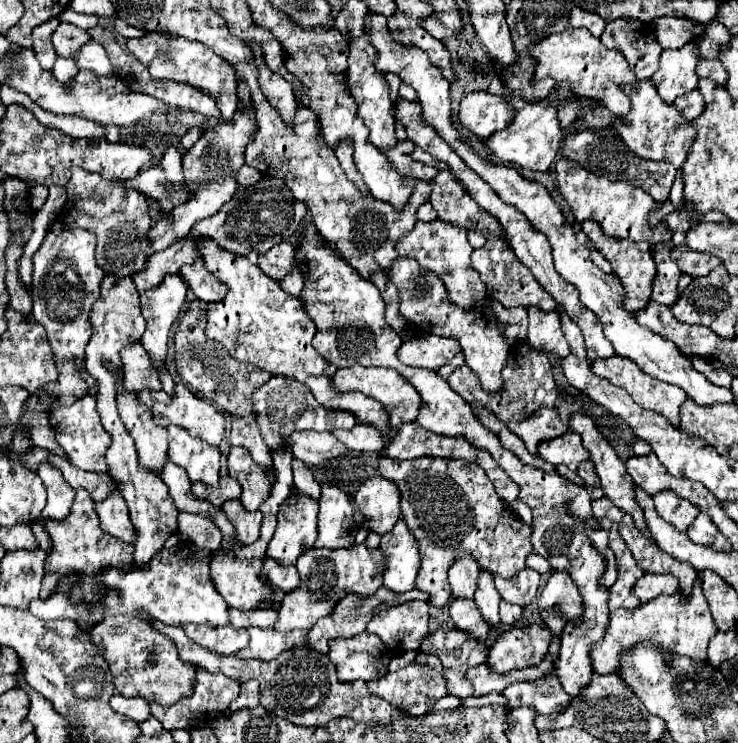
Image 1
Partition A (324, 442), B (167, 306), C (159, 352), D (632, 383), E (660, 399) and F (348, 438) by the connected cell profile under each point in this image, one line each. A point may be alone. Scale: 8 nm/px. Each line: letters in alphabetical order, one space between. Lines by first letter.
A
B C
D E
F

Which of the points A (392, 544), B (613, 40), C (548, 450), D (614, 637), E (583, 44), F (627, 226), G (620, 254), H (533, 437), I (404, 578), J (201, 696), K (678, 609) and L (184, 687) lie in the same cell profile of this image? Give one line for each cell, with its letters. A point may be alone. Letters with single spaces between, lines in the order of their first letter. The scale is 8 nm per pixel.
A I
B
C
D K
E
F
G
H
J
L

